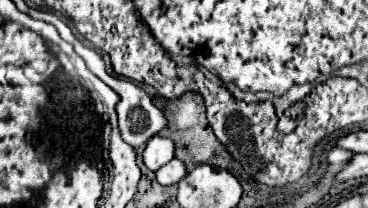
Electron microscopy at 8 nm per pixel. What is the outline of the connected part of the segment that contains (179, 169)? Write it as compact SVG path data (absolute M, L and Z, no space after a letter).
M172 159L168 165L156 171L156 179L162 185L176 185L186 175L186 165L180 159Z

